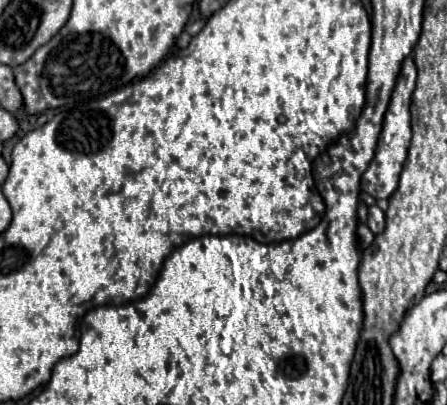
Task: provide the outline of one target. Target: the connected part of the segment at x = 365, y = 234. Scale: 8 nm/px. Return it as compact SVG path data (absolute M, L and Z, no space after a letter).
M359 223L357 226L357 237L361 249L366 249L372 244L375 236L365 223Z

